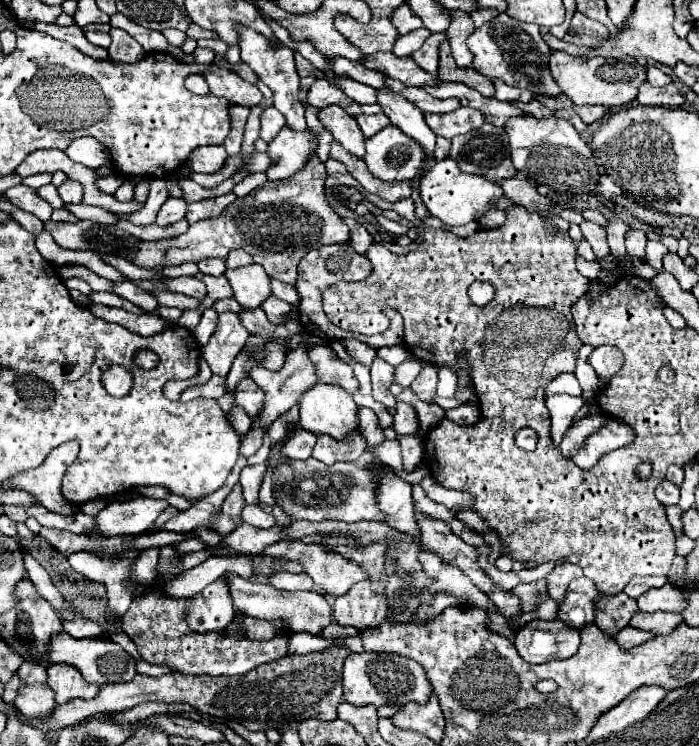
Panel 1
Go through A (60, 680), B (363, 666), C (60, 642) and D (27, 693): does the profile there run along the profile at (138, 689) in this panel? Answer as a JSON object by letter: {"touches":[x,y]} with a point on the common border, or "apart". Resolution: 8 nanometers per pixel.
{"A":{"touches":[80,698]},"B":{"touches":[341,677]},"C":{"touches":[119,682]},"D":{"touches":[43,718]}}

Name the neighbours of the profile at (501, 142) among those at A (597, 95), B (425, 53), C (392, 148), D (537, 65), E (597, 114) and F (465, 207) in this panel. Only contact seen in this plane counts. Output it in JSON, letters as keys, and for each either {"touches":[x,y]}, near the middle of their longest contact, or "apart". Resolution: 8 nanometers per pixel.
{"A":"apart","B":"apart","C":"apart","D":"apart","E":"apart","F":{"touches":[472,173]}}

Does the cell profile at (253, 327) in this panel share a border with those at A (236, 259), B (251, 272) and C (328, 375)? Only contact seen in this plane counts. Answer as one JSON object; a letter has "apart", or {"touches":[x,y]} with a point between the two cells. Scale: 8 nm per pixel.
{"A":"apart","B":{"touches":[251,308]},"C":"apart"}

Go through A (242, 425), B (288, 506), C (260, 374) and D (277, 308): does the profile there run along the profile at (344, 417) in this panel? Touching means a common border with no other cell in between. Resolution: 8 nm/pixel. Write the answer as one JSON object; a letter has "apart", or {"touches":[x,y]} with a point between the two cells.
{"A":"apart","B":{"touches":[358,420]},"C":{"touches":[306,391]},"D":"apart"}

